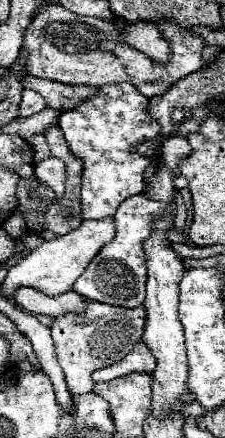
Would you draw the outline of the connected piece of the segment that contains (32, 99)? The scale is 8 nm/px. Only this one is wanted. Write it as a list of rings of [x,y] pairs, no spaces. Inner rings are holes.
[[[24,89],[22,101],[20,101],[20,117],[30,117],[34,113],[40,113],[42,109],[46,109],[46,101],[40,93],[32,91],[32,89]]]

